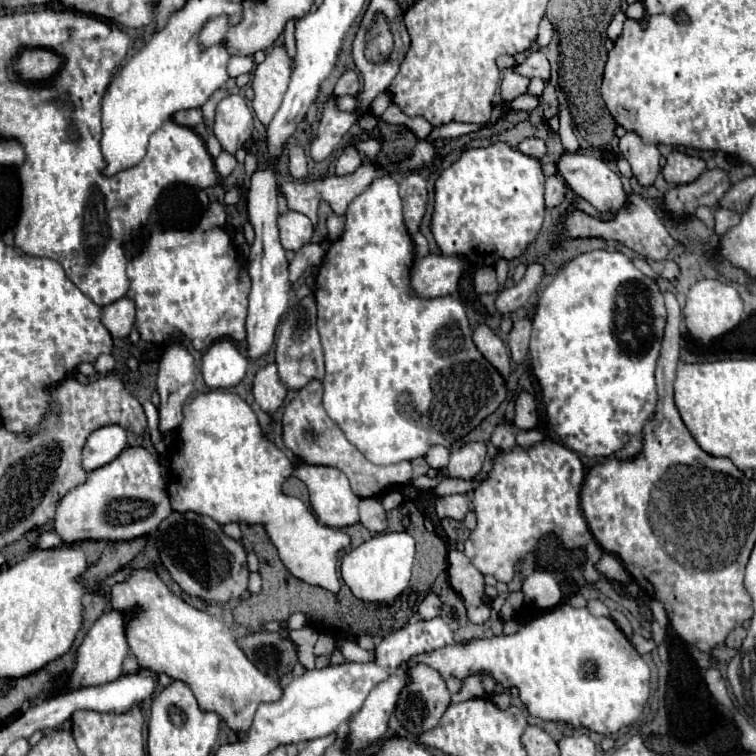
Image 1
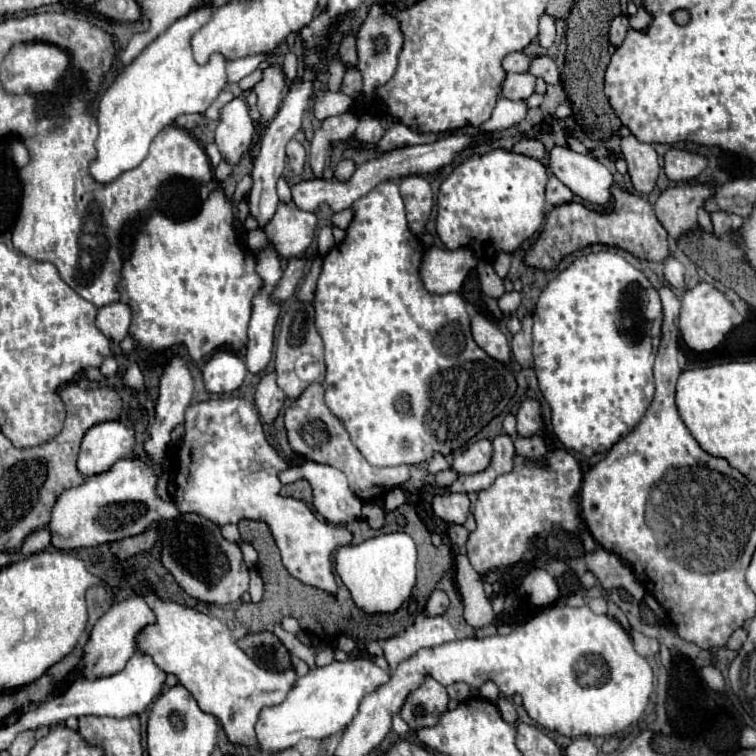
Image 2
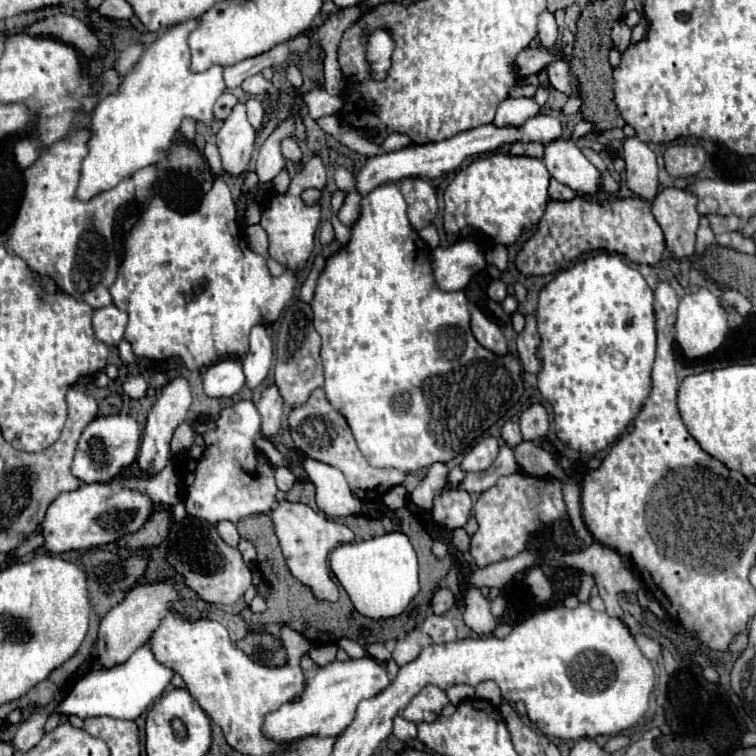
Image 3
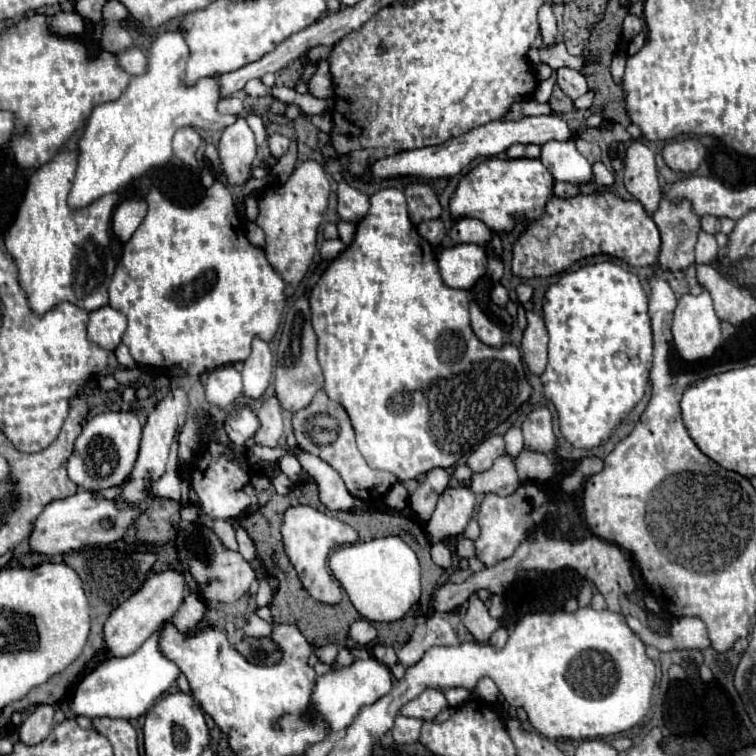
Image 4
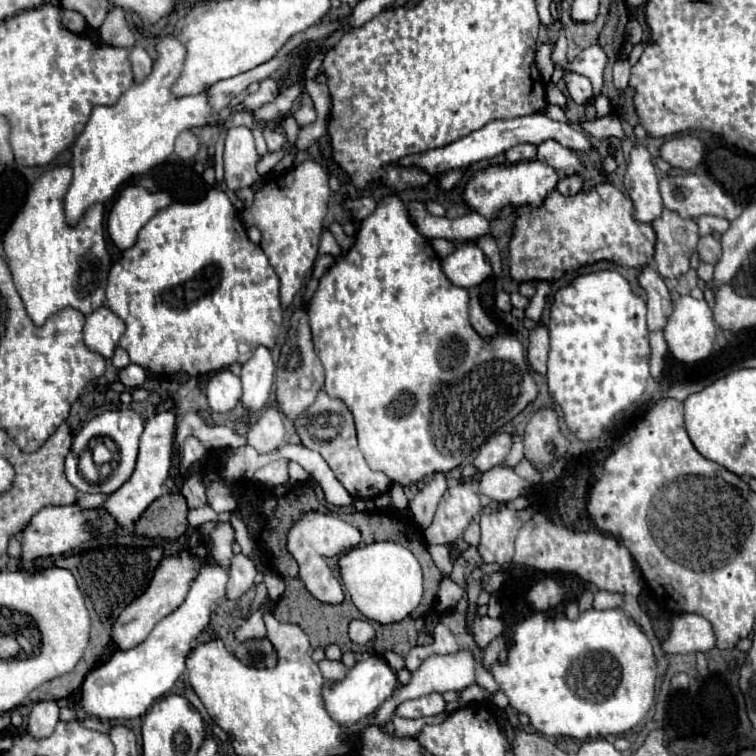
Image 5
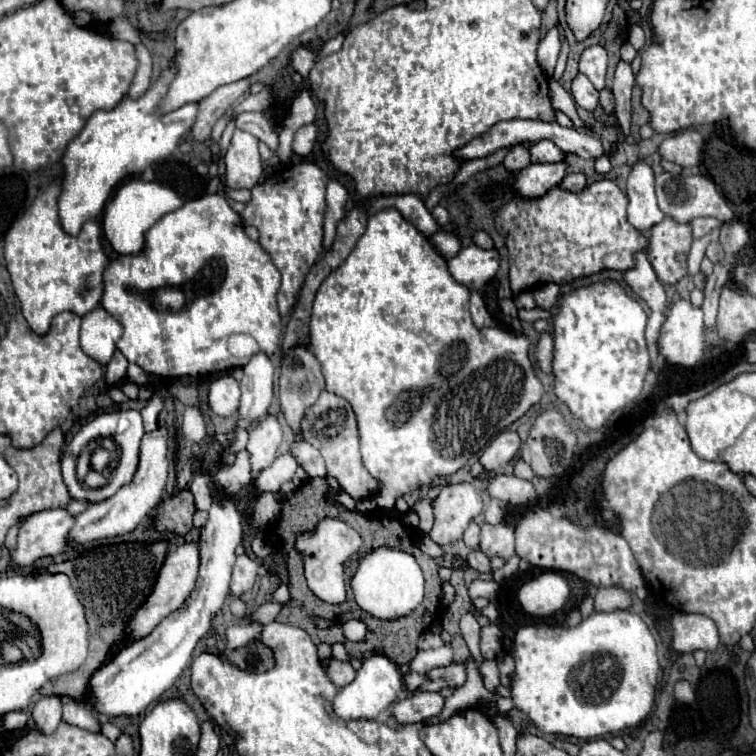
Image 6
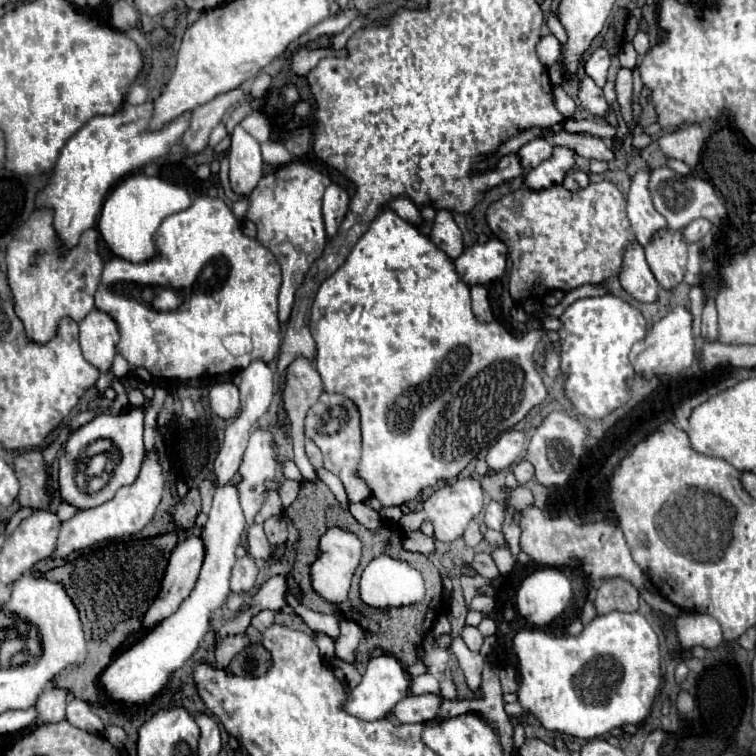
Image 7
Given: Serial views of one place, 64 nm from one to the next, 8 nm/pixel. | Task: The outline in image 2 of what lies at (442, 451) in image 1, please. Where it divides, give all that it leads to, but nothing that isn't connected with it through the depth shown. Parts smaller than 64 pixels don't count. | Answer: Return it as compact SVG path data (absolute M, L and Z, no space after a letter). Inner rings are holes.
M434 454L434 456L428 460L428 472L430 472L430 474L438 474L438 472L442 472L442 470L446 470L446 468L450 468L450 464L448 464L448 458L444 458L442 454Z

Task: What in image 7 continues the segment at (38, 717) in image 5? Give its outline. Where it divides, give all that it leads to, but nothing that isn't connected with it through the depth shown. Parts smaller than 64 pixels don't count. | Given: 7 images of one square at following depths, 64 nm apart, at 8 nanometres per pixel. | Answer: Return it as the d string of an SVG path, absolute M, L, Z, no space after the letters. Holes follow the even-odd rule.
M50 686L50 690L44 690L36 702L36 710L42 722L60 722L66 716L66 700L68 692L58 686Z

